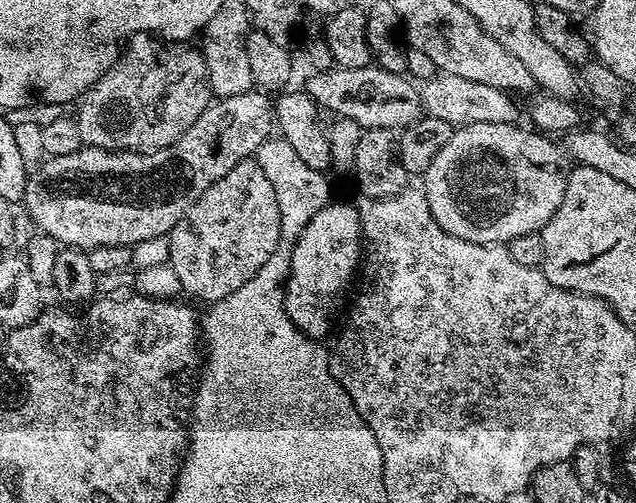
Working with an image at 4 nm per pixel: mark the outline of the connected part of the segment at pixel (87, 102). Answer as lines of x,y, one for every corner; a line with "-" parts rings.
134,33
125,42
115,64
80,98
75,120
86,145
150,154
176,143
213,100
207,63
200,48
189,43
167,41
151,33

